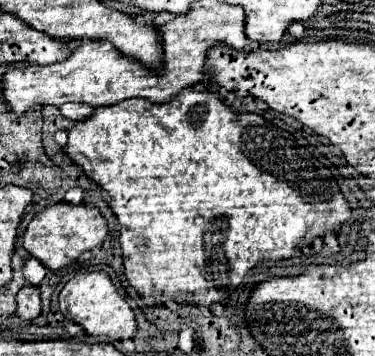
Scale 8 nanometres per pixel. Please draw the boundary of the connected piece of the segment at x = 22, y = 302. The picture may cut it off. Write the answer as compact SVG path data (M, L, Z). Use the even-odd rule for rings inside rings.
M24 285L16 295L16 315L32 321L40 315L40 289L34 285Z

